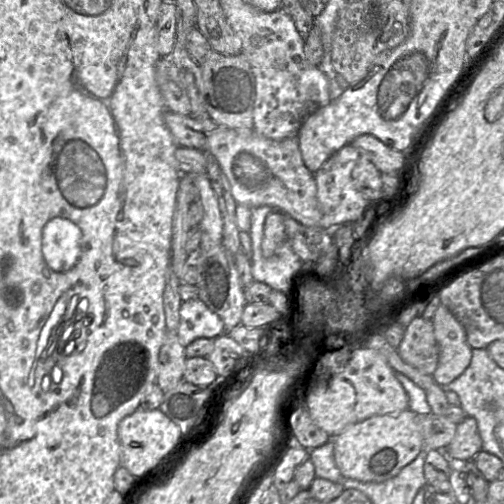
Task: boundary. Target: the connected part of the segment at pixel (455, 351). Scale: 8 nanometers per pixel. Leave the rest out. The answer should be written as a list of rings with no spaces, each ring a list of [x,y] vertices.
[[[439,305],[432,322],[439,346],[438,366],[432,376],[436,383],[445,386],[469,366],[472,348],[467,342],[465,328],[445,305]]]

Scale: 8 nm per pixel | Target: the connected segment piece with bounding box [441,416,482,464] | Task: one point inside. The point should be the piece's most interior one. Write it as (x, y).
(467, 442)

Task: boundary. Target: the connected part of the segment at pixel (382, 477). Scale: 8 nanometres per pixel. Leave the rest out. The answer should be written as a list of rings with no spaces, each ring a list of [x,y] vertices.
[[[410,409],[396,414],[375,415],[347,427],[334,440],[334,459],[343,476],[361,482],[383,482],[396,476],[411,463],[424,448],[422,434],[417,423],[417,414]]]

